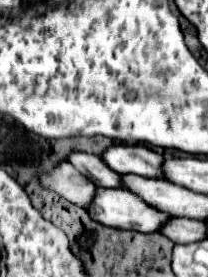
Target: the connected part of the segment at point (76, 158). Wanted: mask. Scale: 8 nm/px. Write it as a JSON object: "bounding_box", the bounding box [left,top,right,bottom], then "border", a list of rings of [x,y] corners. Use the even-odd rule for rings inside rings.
{"bounding_box":[67,151,121,187],"border":[[[71,151],[67,155],[67,161],[79,169],[89,181],[95,181],[97,187],[121,187],[121,175],[111,171],[99,155],[93,153],[83,153],[83,151]]]}

